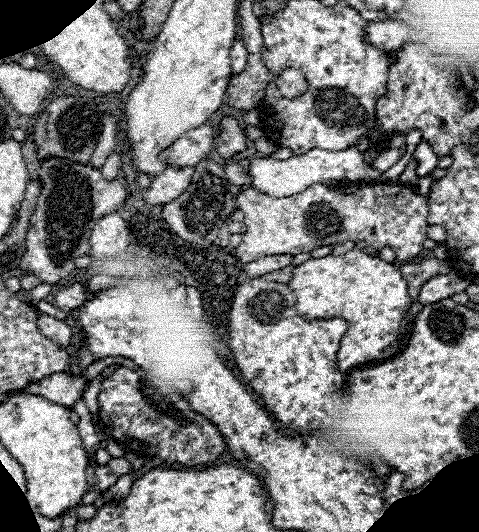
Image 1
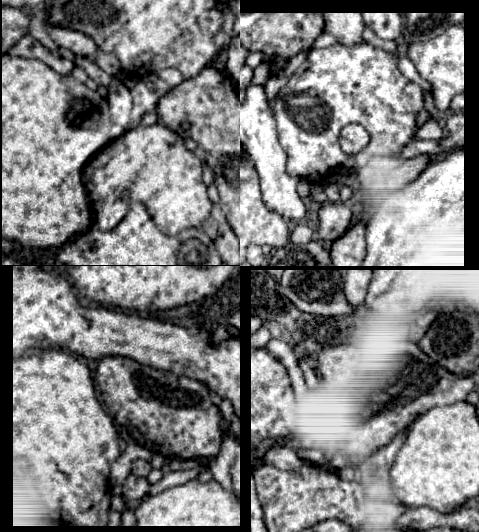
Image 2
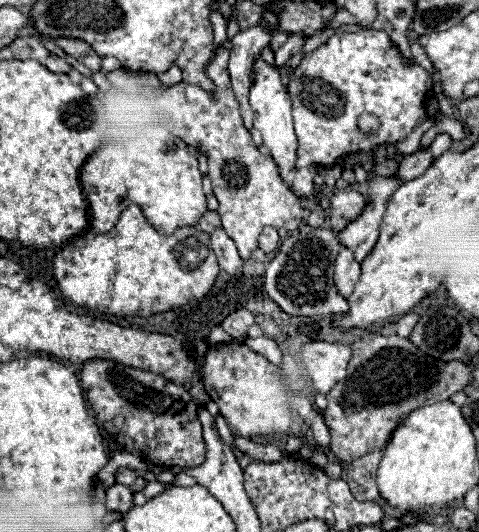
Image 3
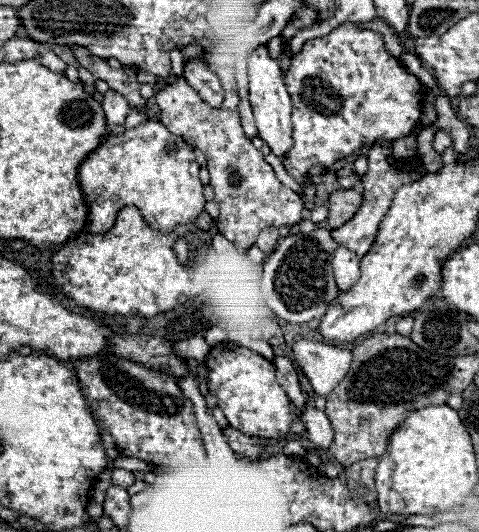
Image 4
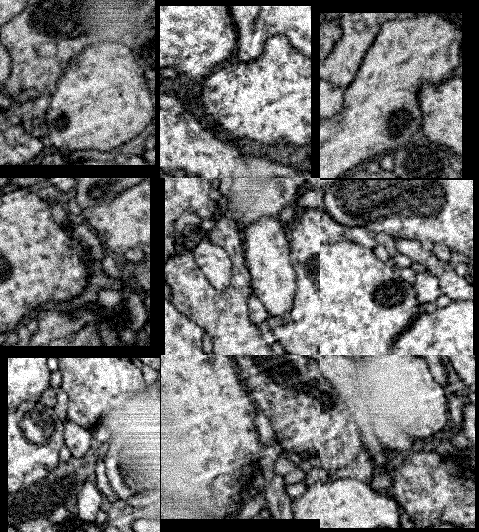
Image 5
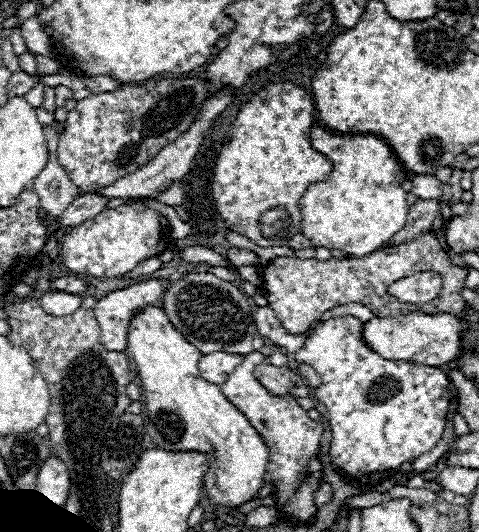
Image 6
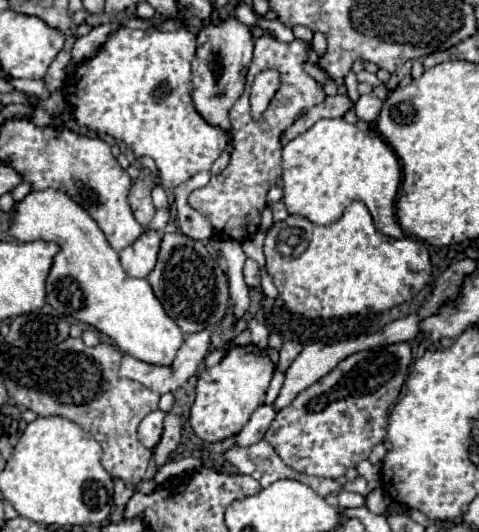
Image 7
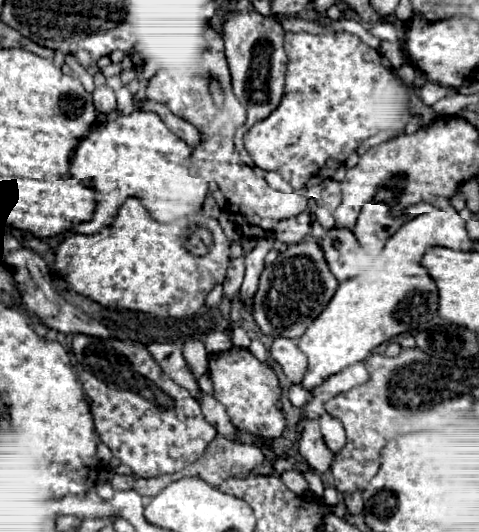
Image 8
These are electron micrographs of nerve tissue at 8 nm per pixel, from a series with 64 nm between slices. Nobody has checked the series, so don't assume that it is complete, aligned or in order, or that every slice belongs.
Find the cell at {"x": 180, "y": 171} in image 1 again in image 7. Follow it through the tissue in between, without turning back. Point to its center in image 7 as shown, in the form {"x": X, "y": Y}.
{"x": 139, "y": 260}

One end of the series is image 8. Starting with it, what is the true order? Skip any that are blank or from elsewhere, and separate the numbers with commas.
8, 7, 6, 5, 4, 3, 2, 1

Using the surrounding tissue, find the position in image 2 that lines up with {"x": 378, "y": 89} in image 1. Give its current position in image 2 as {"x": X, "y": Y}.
{"x": 306, "y": 69}

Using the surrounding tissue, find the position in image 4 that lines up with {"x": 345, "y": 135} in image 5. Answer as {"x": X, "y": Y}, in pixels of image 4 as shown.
{"x": 362, "y": 300}

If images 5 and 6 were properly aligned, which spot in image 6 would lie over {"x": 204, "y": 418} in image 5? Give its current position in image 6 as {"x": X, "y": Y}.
{"x": 133, "y": 33}

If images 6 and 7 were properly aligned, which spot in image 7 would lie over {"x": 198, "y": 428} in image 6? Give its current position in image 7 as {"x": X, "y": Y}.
{"x": 71, "y": 262}

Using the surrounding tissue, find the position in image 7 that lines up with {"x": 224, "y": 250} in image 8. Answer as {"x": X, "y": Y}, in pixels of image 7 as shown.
{"x": 265, "y": 250}

